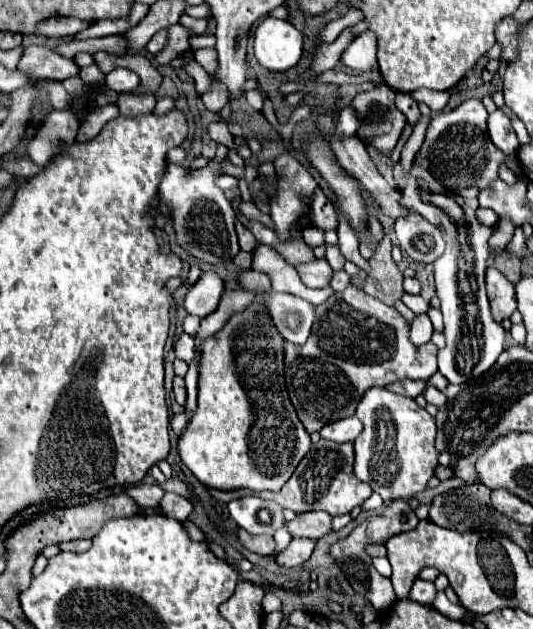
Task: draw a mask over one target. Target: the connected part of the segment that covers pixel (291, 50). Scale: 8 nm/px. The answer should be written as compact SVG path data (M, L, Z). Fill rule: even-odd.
M265 18L255 32L255 58L271 72L293 68L303 54L303 36L287 20Z

